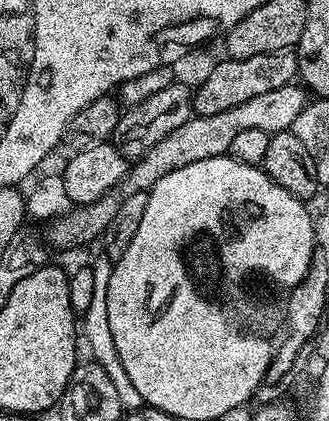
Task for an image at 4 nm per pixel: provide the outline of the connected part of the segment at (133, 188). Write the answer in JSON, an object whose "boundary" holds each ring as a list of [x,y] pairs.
{"boundary":[[[294,82],[287,86],[279,86],[279,90],[270,90],[268,94],[259,94],[239,106],[231,106],[231,110],[223,110],[223,114],[192,115],[183,126],[173,130],[159,142],[155,142],[146,153],[143,153],[141,158],[126,171],[125,179],[121,181],[119,187],[112,188],[93,204],[73,206],[69,212],[49,220],[47,224],[49,229],[44,229],[43,232],[48,247],[53,250],[77,248],[80,244],[91,243],[92,240],[100,241],[104,237],[107,226],[111,226],[126,196],[136,192],[148,192],[155,182],[159,182],[159,178],[163,178],[163,174],[171,174],[171,170],[191,166],[191,162],[203,162],[203,158],[226,155],[231,142],[235,142],[235,137],[242,130],[263,130],[270,134],[290,131],[295,118],[303,114],[306,103],[306,89],[300,83]]]}

